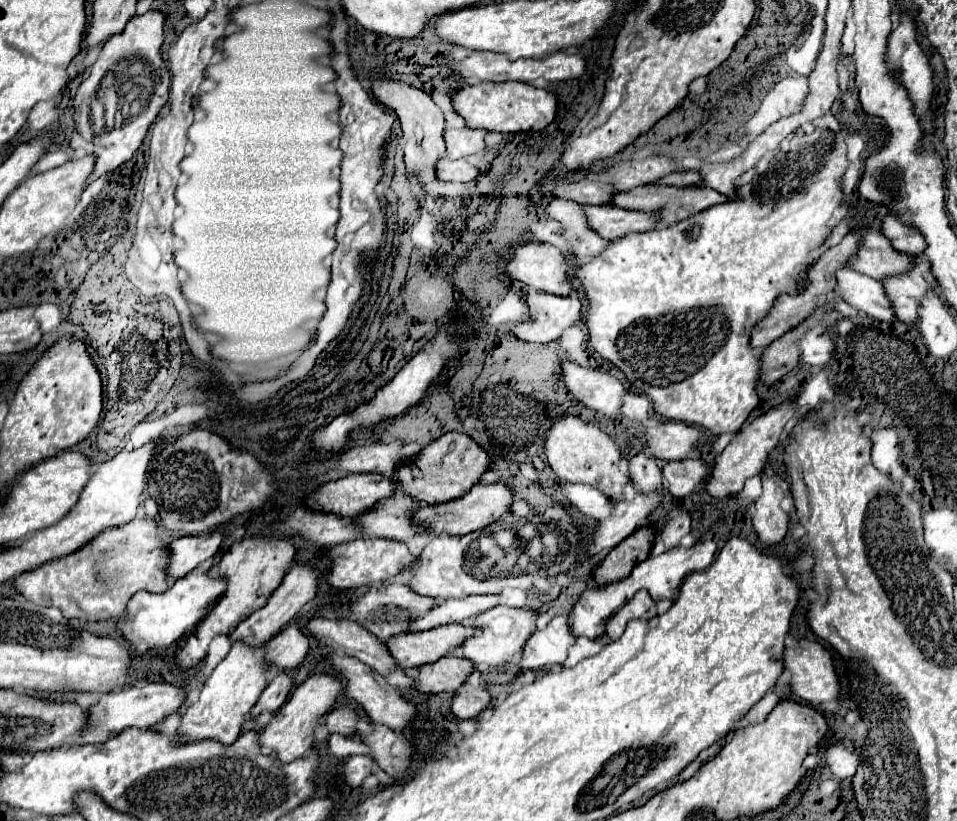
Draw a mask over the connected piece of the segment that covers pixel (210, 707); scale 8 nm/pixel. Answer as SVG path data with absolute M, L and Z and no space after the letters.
M241 641L233 643L229 655L215 667L209 681L201 687L197 703L191 705L183 715L181 725L177 729L179 741L215 739L223 745L231 745L239 737L245 715L249 715L251 707L257 703L259 695L267 687L269 675L267 675L263 651L265 651L263 647L253 649L249 645L243 645Z

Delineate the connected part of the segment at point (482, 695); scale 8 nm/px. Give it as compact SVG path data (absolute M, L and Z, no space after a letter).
M463 683L459 691L453 693L451 701L451 713L459 719L471 719L481 713L481 709L489 703L489 693L483 687L471 689L469 683Z

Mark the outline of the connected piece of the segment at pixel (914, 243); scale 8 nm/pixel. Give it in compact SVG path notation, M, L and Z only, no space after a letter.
M887 215L881 219L881 233L891 241L891 245L901 251L901 253L909 253L909 255L919 255L923 253L923 235L907 225L903 225L897 217Z

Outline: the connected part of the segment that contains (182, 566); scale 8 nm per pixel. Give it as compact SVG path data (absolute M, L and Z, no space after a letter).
M213 531L209 535L199 537L181 537L167 545L167 579L177 581L191 573L199 563L211 559L223 541L221 531Z

